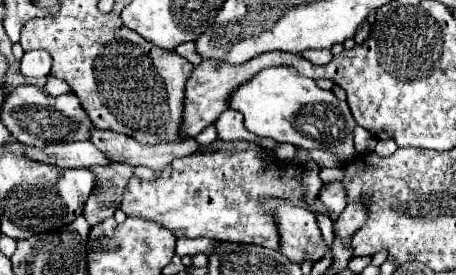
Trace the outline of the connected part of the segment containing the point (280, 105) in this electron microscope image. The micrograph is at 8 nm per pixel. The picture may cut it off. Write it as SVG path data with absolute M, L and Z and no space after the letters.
M291 67L263 69L231 95L229 107L245 115L247 131L257 137L271 137L277 143L291 143L303 149L325 149L339 155L343 163L349 163L355 157L355 119L347 101L341 101L331 91L317 87L313 79L299 75L299 71Z

